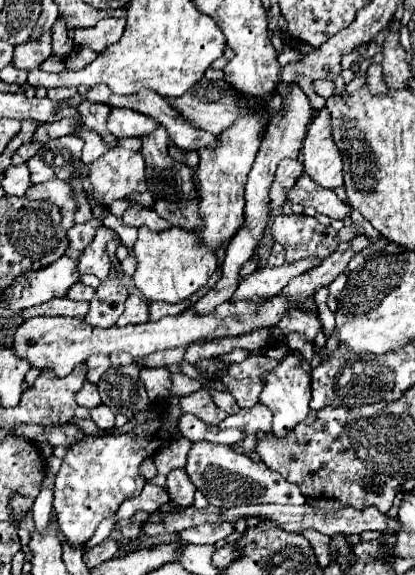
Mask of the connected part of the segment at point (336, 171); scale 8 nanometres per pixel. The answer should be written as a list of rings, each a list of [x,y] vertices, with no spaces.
[[[324,109],[310,123],[302,147],[302,165],[304,165],[304,173],[310,179],[314,179],[318,185],[326,189],[336,189],[342,185],[342,177],[344,177],[342,157],[338,155],[338,147],[334,145],[334,141],[328,137],[328,129],[330,129],[330,113],[328,109]]]

